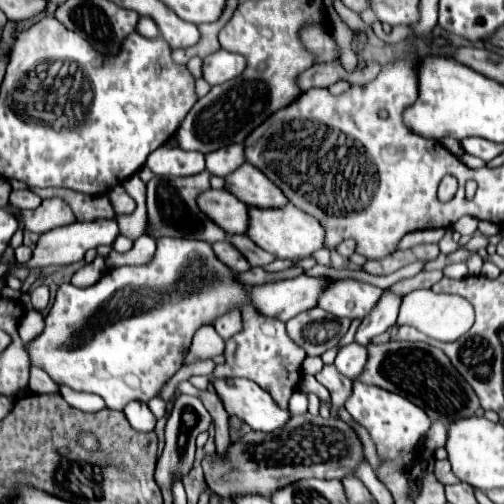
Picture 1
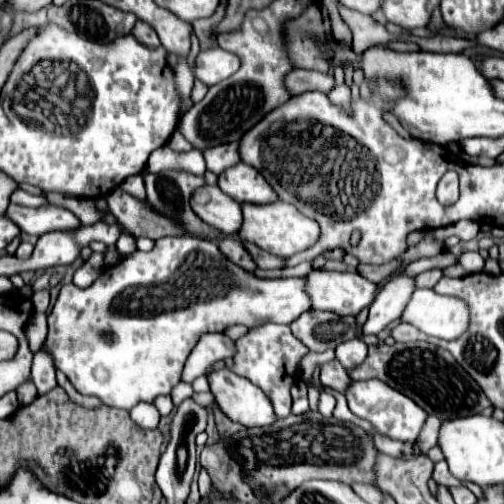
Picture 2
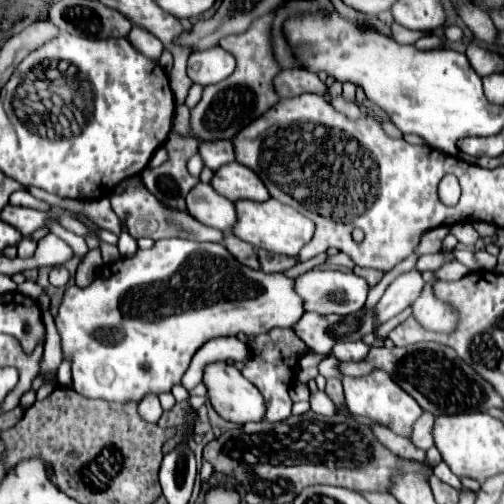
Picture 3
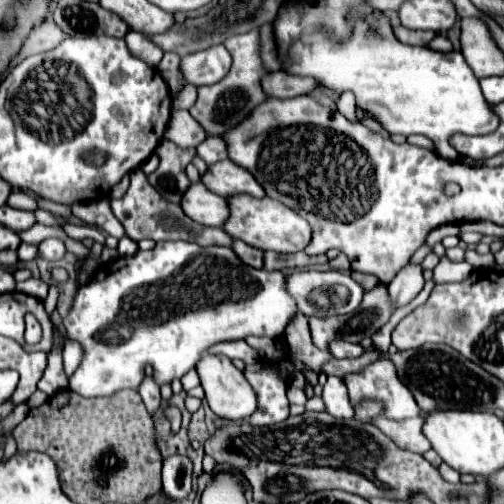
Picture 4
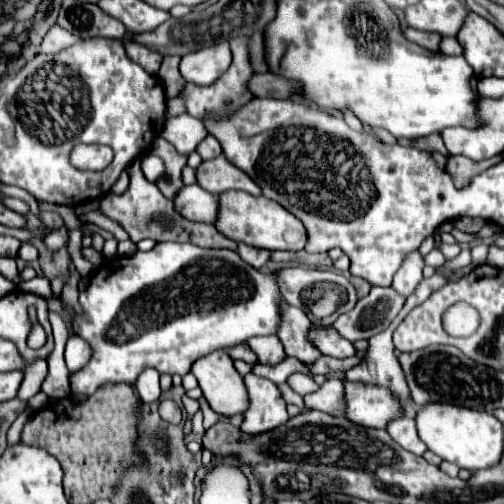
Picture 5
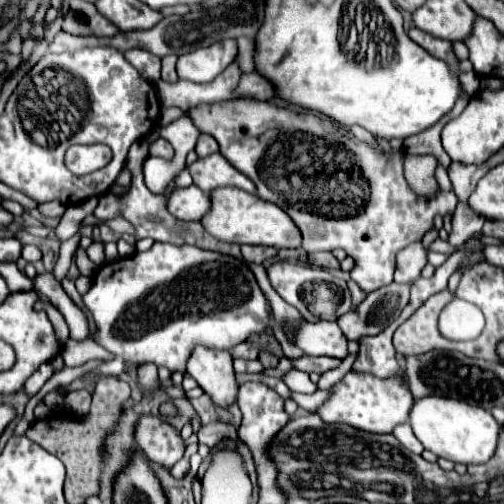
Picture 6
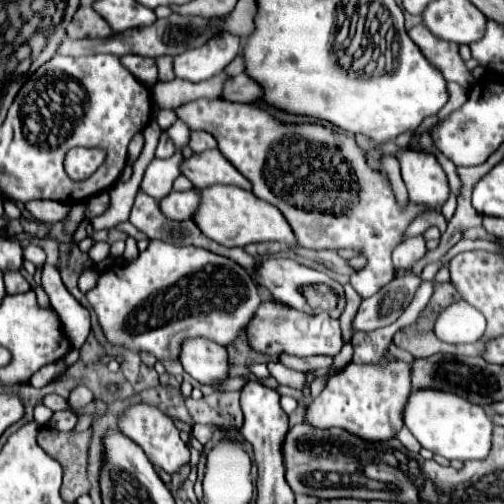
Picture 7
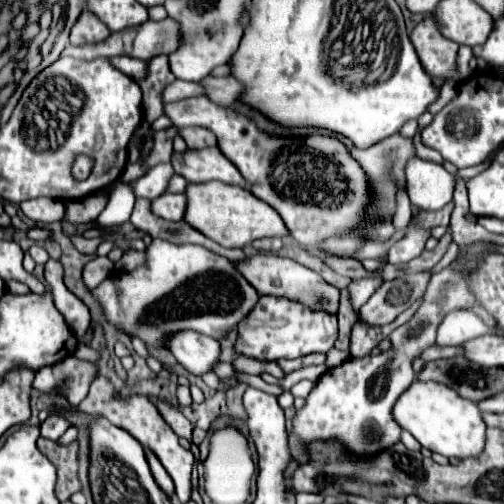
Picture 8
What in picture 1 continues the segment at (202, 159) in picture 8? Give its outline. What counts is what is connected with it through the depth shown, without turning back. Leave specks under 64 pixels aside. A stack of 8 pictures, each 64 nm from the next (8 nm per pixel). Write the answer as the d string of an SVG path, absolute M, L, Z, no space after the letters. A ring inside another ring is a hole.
M248 162L236 168L236 172L230 172L224 182L224 190L234 194L246 206L280 208L288 202L280 188L276 188L276 184L272 184L256 166Z

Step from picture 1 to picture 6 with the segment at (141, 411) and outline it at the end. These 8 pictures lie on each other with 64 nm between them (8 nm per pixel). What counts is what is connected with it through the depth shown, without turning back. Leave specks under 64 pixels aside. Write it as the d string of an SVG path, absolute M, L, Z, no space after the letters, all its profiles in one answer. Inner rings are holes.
M146 362L140 366L138 370L138 378L142 382L142 386L146 388L146 392L154 392L156 390L156 380L158 380L158 372L156 372L156 364L152 362Z

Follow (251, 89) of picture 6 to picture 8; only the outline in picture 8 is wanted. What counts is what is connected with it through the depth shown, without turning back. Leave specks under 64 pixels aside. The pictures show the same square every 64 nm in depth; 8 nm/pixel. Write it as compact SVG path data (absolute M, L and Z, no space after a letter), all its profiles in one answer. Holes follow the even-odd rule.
M206 76L200 82L204 84L204 88L208 88L208 98L216 100L216 104L224 104L224 106L236 104L238 96L242 94L240 82L232 76L222 76L222 78Z

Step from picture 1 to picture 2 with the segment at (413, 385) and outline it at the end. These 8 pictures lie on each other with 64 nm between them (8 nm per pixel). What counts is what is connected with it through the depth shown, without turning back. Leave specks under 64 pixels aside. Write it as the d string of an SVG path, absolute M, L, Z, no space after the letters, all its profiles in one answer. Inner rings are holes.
M396 342L392 346L388 344L370 346L364 364L360 364L360 368L352 368L348 376L352 380L380 378L388 382L392 388L410 396L416 404L420 404L420 408L426 414L438 416L440 420L472 416L482 412L482 408L492 406L492 402L488 400L488 396L484 396L484 392L478 388L472 376L468 378L468 372L464 372L464 368L456 364L454 356L448 350L438 348L430 342L406 342L406 344Z

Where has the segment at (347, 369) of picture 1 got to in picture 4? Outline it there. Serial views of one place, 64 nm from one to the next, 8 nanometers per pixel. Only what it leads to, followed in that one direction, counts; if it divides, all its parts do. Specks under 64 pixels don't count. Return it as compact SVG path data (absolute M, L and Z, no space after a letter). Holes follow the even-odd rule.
M332 340L332 344L328 344L328 352L334 358L358 358L364 350L360 344L352 344L346 340Z

